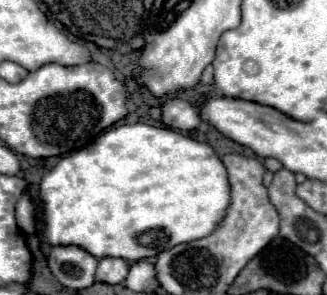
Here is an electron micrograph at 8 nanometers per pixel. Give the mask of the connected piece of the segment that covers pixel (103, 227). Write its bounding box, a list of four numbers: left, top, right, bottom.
[40,124,230,262]

